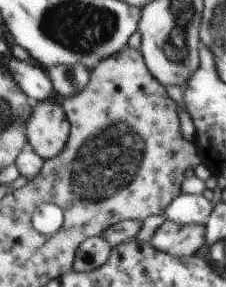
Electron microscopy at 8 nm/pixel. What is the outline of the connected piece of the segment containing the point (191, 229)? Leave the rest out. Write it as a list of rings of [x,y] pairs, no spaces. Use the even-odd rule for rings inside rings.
[[[166,220],[164,225],[160,225],[149,243],[168,255],[174,257],[190,257],[195,255],[206,245],[204,237],[206,233],[205,225],[180,225],[174,221]]]

